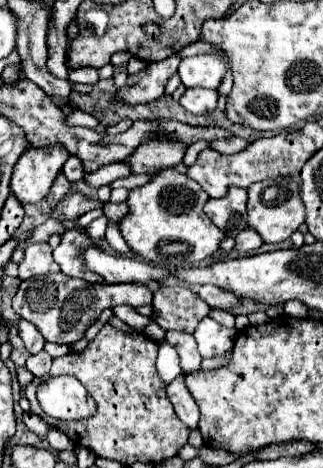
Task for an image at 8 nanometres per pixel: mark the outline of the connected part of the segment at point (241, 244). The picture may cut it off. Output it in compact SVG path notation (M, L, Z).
M246 228L246 230L242 230L236 238L234 238L234 250L236 252L250 252L250 250L256 250L256 248L260 248L262 246L262 240L260 240L260 236L252 230L252 228Z

